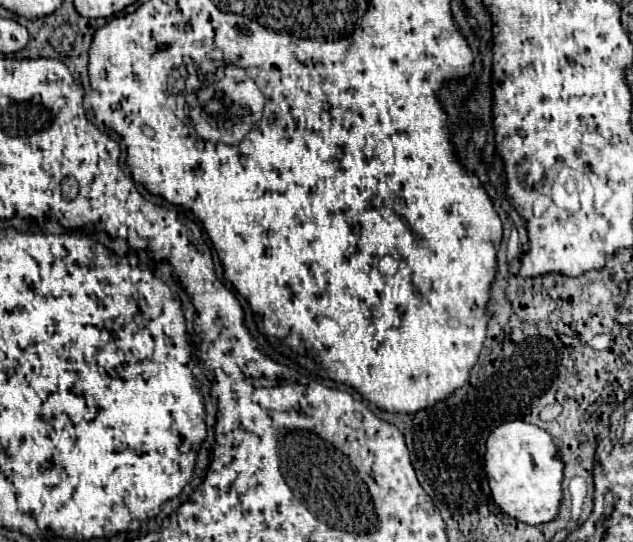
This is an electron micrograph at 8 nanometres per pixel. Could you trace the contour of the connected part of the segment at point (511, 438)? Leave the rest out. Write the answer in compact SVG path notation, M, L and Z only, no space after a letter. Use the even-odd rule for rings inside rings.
M523 420L505 422L487 438L485 472L489 478L493 500L511 518L537 526L555 518L561 502L563 462L555 458L551 436Z

